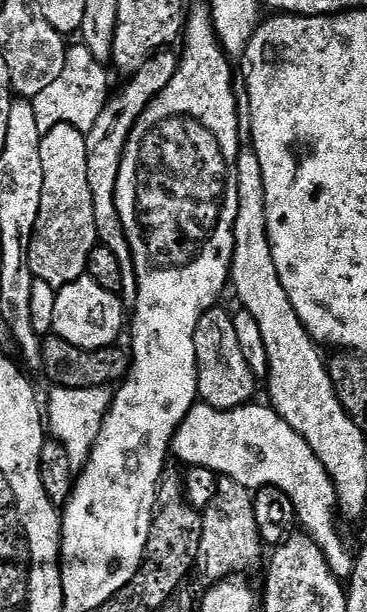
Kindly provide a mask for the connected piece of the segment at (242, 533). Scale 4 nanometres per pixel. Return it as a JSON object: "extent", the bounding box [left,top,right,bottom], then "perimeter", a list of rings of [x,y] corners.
{"extent":[199,478,264,584],"perimeter":[[[219,478],[216,497],[201,512],[202,536],[200,537],[199,560],[200,571],[211,584],[222,582],[223,579],[241,576],[242,571],[250,571],[262,559],[264,544],[254,512],[254,495],[236,481]]]}

